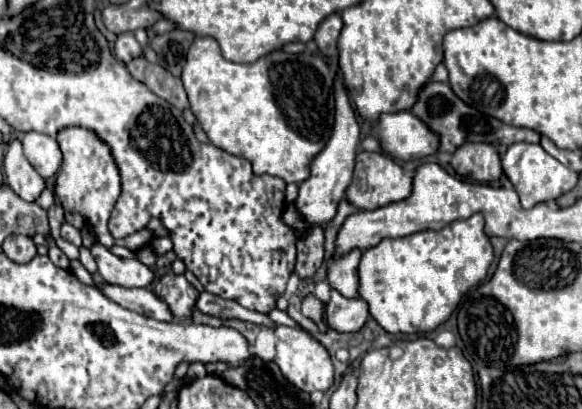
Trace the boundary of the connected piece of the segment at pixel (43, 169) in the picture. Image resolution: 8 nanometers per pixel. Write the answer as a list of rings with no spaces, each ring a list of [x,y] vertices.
[[[24,133],[22,147],[24,155],[28,157],[28,161],[38,171],[40,177],[50,179],[56,175],[62,163],[62,151],[54,137],[44,133]]]

